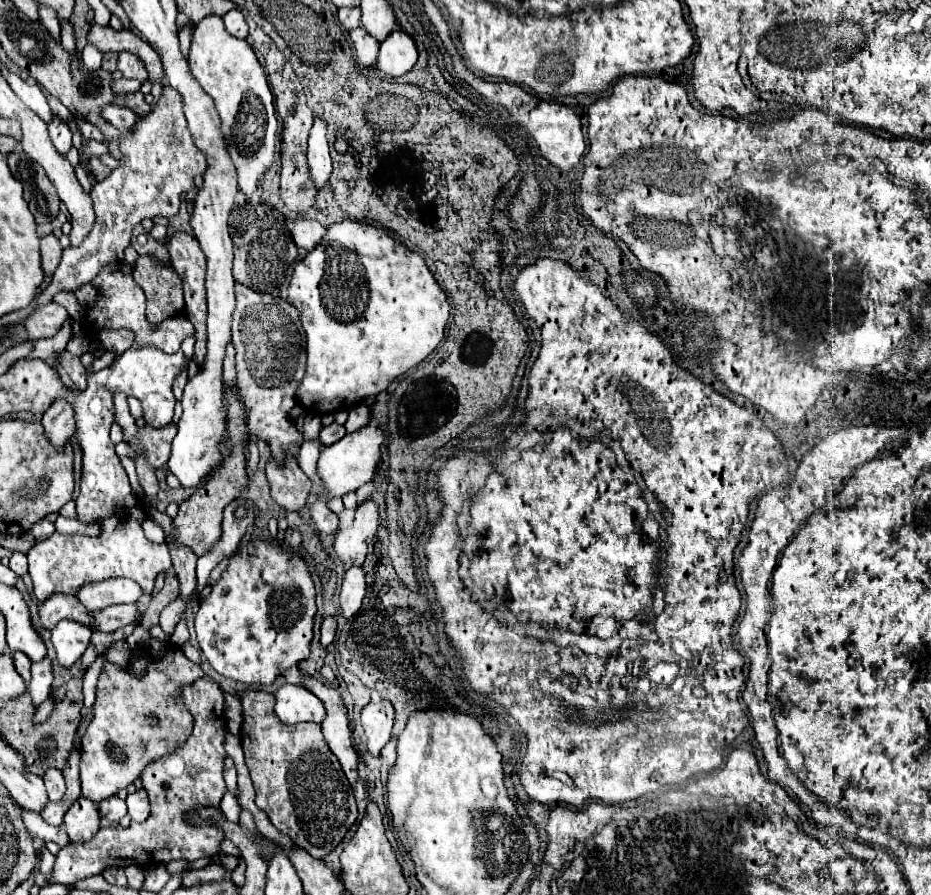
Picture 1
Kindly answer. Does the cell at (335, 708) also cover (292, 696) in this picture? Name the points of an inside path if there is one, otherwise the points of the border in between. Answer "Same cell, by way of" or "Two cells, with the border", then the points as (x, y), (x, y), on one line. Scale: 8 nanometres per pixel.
Two cells, with the border (305, 688), (319, 697), (325, 706), (326, 717), (321, 724)

